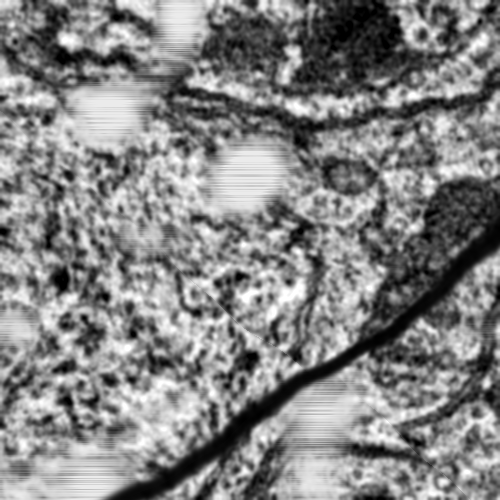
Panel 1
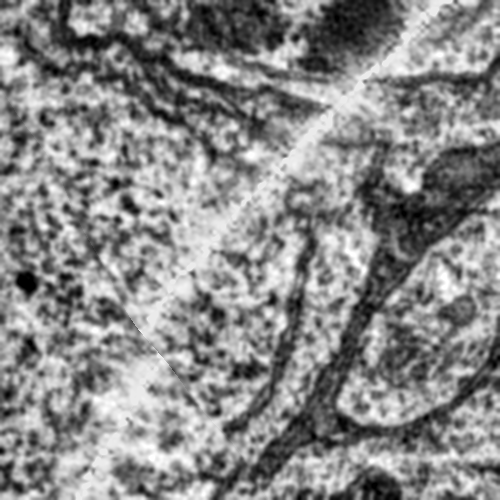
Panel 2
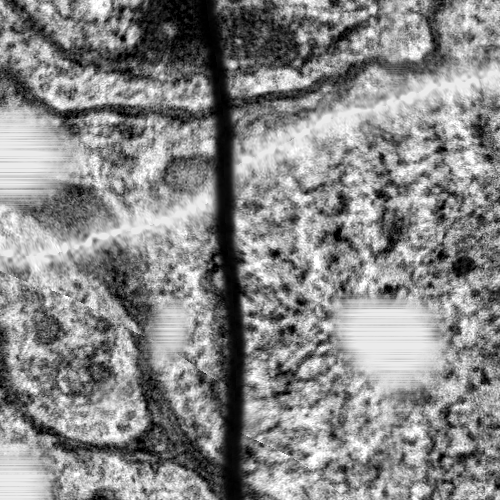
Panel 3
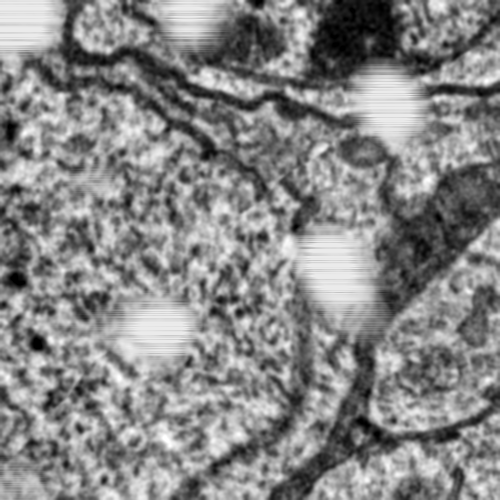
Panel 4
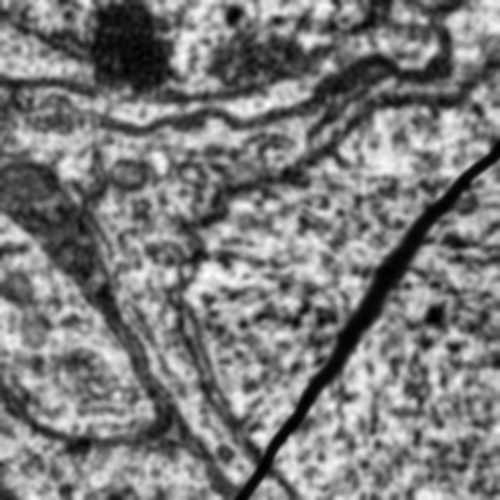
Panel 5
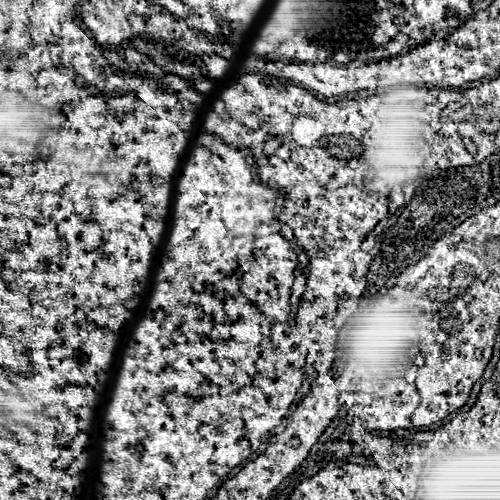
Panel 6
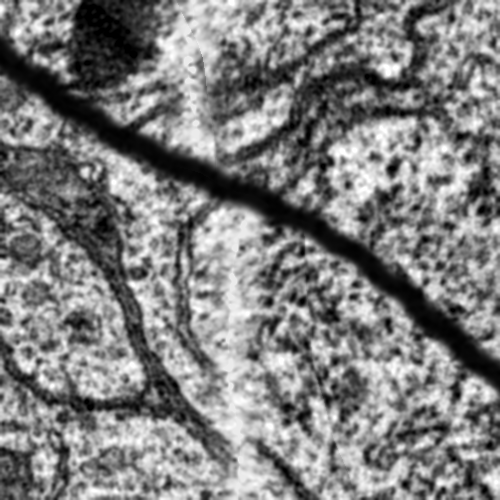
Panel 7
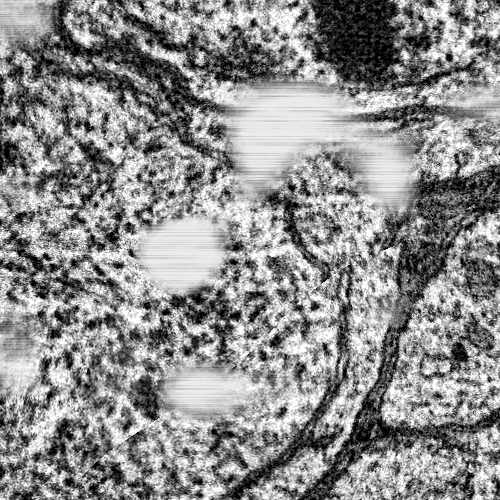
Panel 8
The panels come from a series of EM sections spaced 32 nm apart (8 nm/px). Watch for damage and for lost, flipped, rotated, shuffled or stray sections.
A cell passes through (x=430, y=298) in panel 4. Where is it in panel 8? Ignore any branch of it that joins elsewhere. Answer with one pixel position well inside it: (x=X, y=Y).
(x=454, y=367)

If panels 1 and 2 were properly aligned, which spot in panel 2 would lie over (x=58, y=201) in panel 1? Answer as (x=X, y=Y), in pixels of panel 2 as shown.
(x=26, y=216)

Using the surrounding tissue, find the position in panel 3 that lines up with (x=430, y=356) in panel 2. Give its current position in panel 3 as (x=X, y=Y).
(x=69, y=373)

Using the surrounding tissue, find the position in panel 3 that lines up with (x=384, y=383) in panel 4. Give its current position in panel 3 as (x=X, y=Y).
(x=127, y=385)

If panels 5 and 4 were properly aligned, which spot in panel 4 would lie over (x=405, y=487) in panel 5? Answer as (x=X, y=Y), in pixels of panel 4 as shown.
(x=91, y=471)

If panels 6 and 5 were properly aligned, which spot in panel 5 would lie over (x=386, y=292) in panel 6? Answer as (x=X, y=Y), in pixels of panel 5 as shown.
(x=91, y=305)

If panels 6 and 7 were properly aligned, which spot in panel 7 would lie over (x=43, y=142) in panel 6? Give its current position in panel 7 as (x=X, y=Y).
(x=480, y=170)

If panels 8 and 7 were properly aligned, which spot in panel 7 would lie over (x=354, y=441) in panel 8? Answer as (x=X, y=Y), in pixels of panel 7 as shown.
(x=176, y=404)

